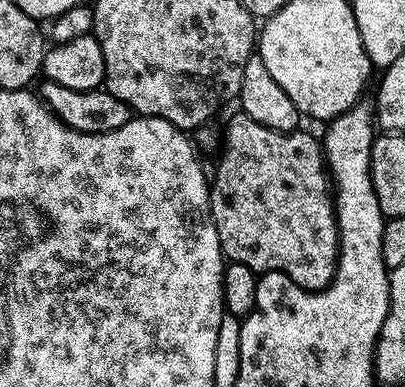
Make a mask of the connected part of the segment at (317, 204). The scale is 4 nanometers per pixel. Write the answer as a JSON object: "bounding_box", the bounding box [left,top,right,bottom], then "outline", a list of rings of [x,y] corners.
{"bounding_box":[210,111,340,291],"outline":[[[236,111],[224,129],[224,150],[221,151],[220,162],[216,165],[216,178],[213,176],[210,181],[210,200],[212,218],[218,231],[220,247],[224,250],[224,256],[229,262],[242,263],[258,275],[261,273],[284,273],[295,285],[315,291],[326,288],[336,274],[336,256],[340,254],[340,236],[336,226],[334,197],[330,192],[330,174],[324,159],[324,146],[317,138],[315,141],[310,134],[300,132],[283,133],[277,129],[262,127],[262,123],[254,123],[254,119],[250,119],[242,111]]]}

